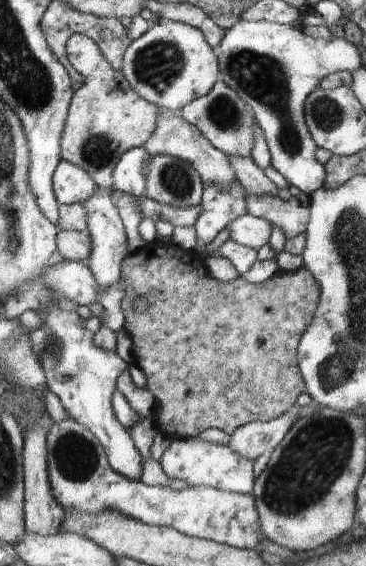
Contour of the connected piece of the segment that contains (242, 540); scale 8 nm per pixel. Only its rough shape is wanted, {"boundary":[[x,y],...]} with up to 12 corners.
{"boundary":[[89,429],[47,435],[65,510],[113,509],[238,549],[263,536],[253,497],[122,477]]}

